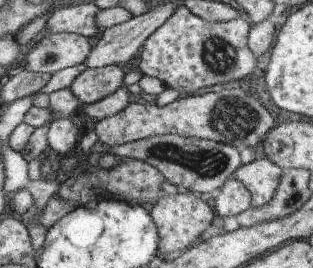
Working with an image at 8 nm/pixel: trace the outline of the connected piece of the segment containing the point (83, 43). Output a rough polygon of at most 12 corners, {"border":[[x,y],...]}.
{"border":[[49,32],[22,51],[16,70],[52,76],[81,64],[90,45]]}

